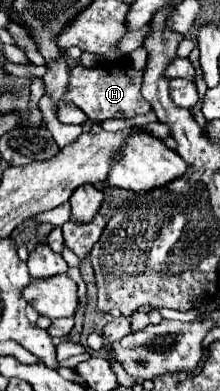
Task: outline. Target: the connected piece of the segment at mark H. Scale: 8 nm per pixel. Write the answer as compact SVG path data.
M126 62L124 68L120 68L118 64L102 64L98 68L84 68L82 64L78 64L70 70L70 86L66 100L76 104L82 112L86 112L90 120L98 122L104 122L108 118L126 120L138 114L146 114L150 110L150 104L140 96L140 84L142 84L142 72L132 70L132 66Z

